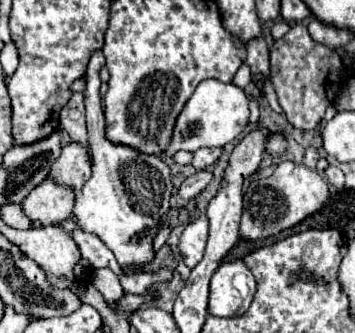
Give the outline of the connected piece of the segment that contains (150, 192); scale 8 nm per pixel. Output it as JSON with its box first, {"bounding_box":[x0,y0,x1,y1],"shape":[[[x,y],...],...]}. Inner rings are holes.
{"bounding_box":[73,50,175,270],"shape":[[[101,50],[93,52],[85,80],[85,110],[87,110],[87,130],[89,144],[93,150],[93,174],[83,184],[81,194],[75,196],[73,216],[77,218],[77,226],[83,232],[95,234],[101,238],[109,250],[113,250],[119,266],[125,270],[127,266],[145,268],[153,260],[153,238],[157,234],[159,218],[169,210],[169,198],[175,192],[171,184],[171,174],[167,164],[159,156],[139,154],[129,146],[115,146],[105,138],[105,118],[99,96],[99,70],[105,64],[105,56]],[[143,228],[151,228],[151,234],[145,240],[135,240],[135,234]]]}

